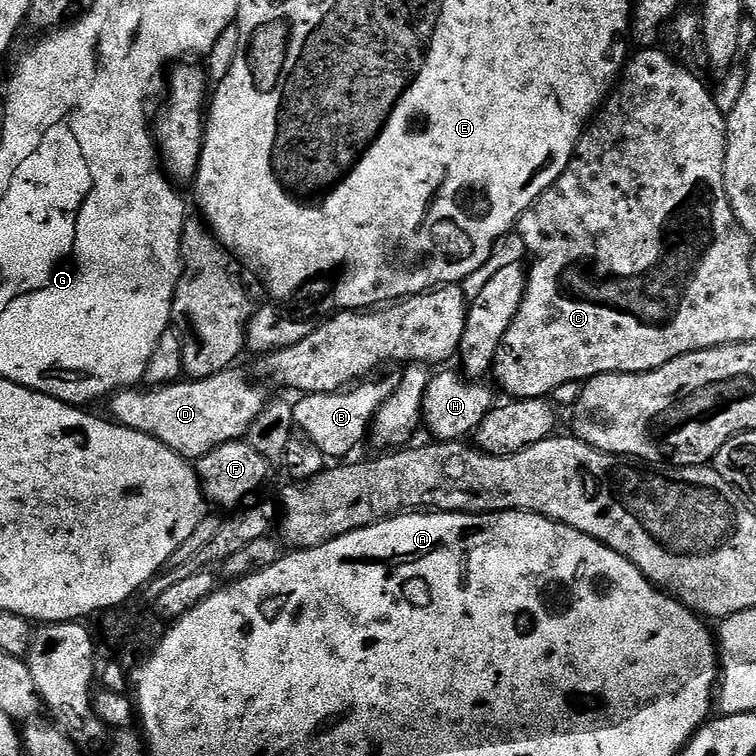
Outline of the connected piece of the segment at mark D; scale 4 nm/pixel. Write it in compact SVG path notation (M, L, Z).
M236 370L220 372L216 376L211 376L205 380L185 379L183 382L175 384L162 384L159 386L149 387L148 392L139 392L139 387L133 386L124 389L123 392L112 393L107 401L107 415L115 423L122 425L123 428L133 428L174 450L179 456L183 456L189 462L200 460L210 450L222 446L231 440L238 440L248 435L248 427L258 418L258 414L264 408L266 397L265 389L257 386L251 379L247 380L244 376L239 376Z

